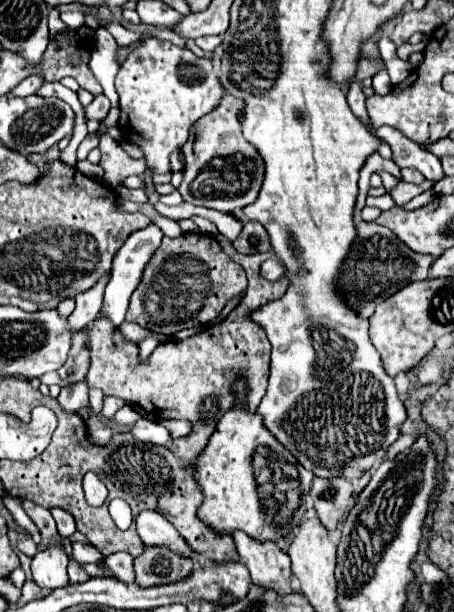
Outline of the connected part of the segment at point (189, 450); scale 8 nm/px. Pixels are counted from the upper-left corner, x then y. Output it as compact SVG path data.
M217 234L217 242L221 244L223 252L243 266L249 280L249 292L239 302L239 306L219 324L207 326L203 332L175 342L159 344L157 350L151 354L149 362L143 364L137 358L139 348L131 342L127 342L117 326L109 326L105 320L95 320L89 326L85 326L85 346L91 354L91 366L85 374L85 382L89 388L99 388L105 396L117 396L125 402L139 404L145 412L157 414L159 418L173 418L173 420L189 420L191 422L191 434L185 438L173 440L169 450L185 462L193 472L197 456L203 452L205 444L209 442L209 436L213 434L219 418L233 406L231 396L231 384L237 374L245 374L249 378L249 408L255 410L265 394L267 388L267 376L269 376L269 354L271 346L265 338L265 332L261 326L249 322L247 314L249 310L263 306L265 302L281 298L285 294L285 278L277 282L263 280L259 276L259 266L267 258L273 256L273 252L263 254L241 254L233 248L231 240Z

